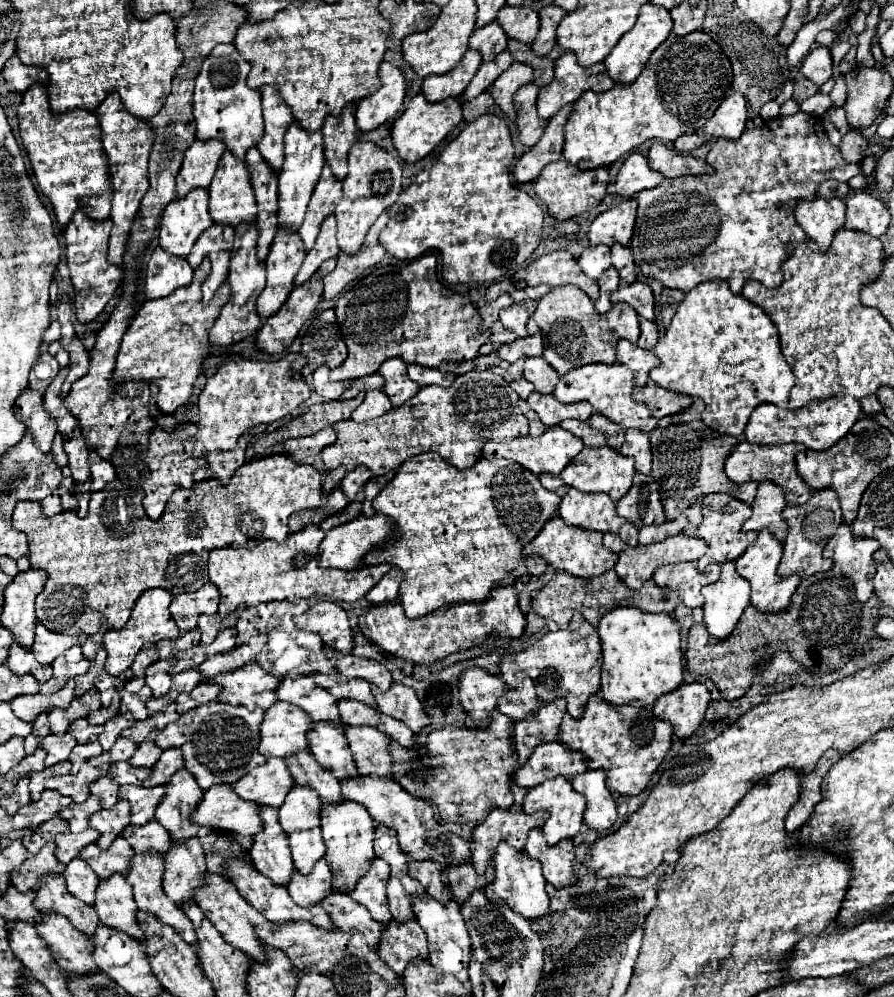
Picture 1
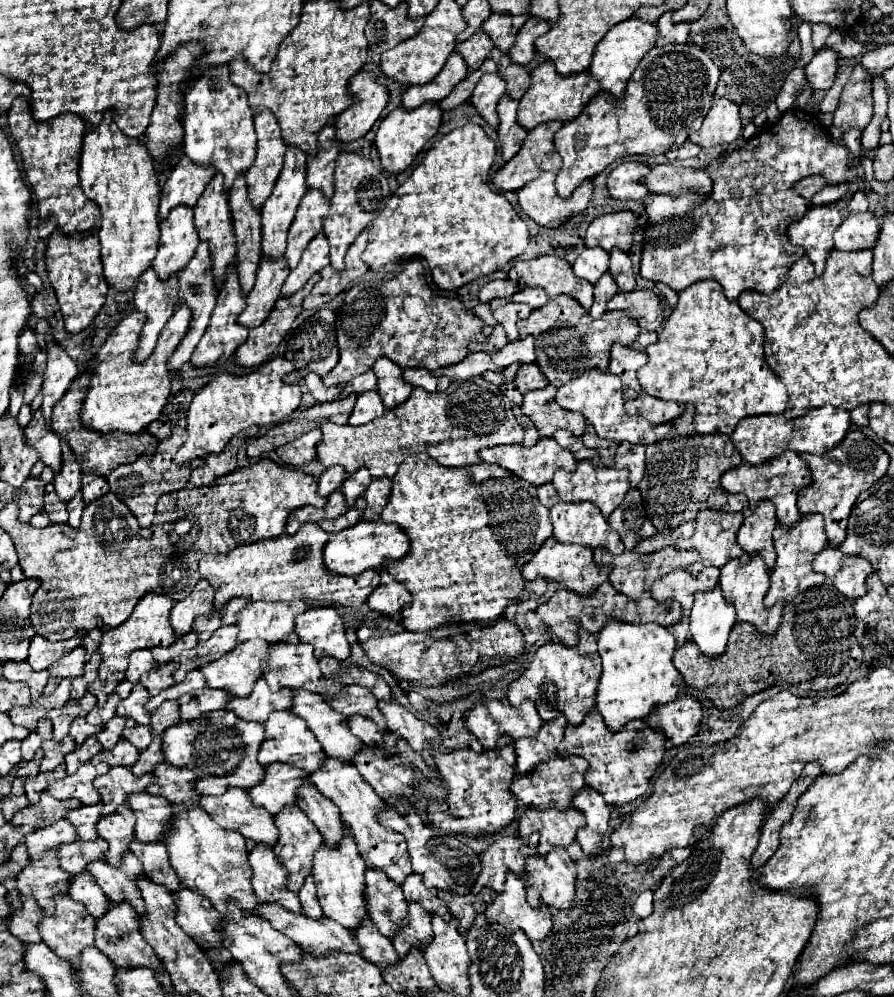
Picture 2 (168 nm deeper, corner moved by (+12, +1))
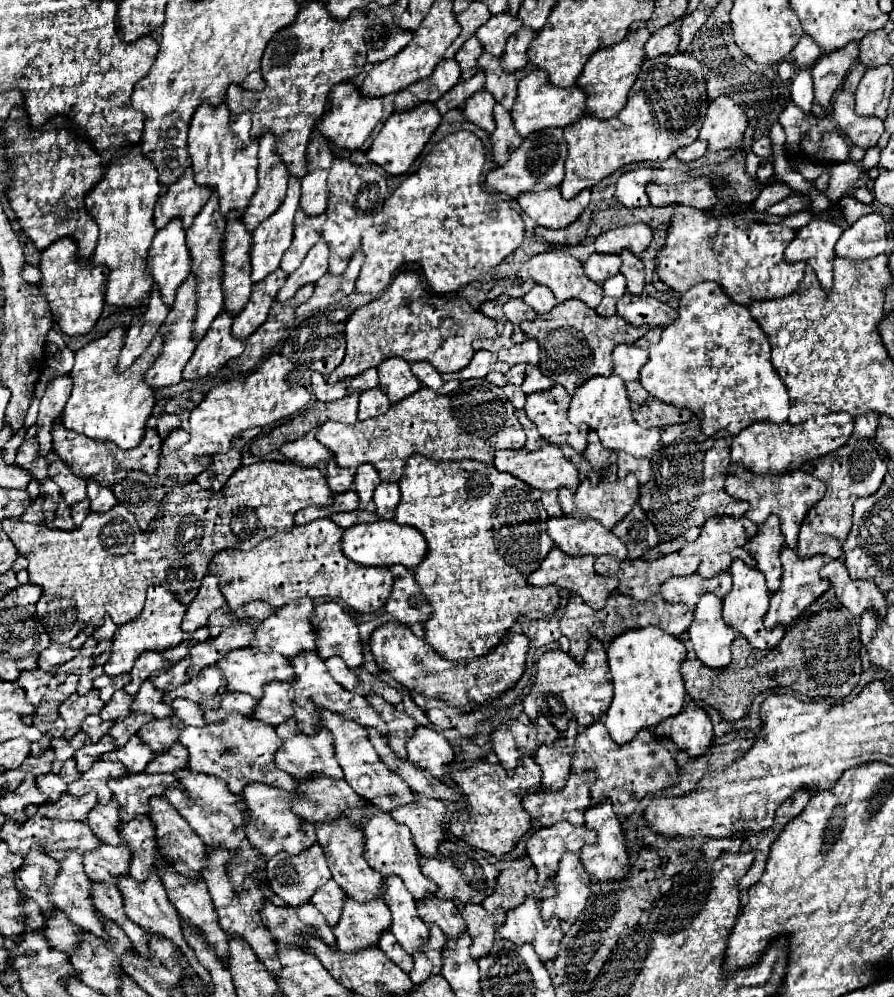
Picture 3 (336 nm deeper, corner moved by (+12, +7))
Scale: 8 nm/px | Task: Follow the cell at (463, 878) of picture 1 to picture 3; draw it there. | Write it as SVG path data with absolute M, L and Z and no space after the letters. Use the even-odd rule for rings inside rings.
M457 903L463 919L467 921L469 935L473 939L471 955L473 959L481 959L493 951L495 943L495 917L489 915L483 907L471 903Z

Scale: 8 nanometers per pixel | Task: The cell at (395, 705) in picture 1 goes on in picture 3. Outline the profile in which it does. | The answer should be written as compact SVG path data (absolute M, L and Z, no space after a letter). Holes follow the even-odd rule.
M431 727L415 729L415 735L407 743L407 753L415 767L429 771L439 781L443 781L443 767L455 761L455 753L447 739Z

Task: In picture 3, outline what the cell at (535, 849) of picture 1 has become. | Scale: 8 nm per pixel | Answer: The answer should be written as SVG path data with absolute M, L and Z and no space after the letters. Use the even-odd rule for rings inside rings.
M577 853L563 855L555 883L557 895L553 899L541 901L541 915L545 921L555 917L571 925L587 907L587 899L591 895L591 879L589 875L585 875L585 869Z

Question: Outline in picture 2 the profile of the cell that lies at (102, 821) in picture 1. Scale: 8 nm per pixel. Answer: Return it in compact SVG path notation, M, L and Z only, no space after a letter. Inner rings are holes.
M121 805L115 813L105 815L99 819L97 823L97 833L99 837L103 837L109 843L109 849L105 853L105 861L109 865L119 865L121 859L121 849L127 849L129 845L129 837L133 835L133 811L125 805Z

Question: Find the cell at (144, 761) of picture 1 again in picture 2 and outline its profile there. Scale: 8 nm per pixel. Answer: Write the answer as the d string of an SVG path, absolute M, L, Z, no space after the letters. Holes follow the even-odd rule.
M155 739L149 749L143 749L141 755L139 755L139 761L135 761L135 765L131 765L131 771L135 775L141 775L141 773L149 773L153 771L153 767L157 763L161 763L165 757L161 753L161 739Z

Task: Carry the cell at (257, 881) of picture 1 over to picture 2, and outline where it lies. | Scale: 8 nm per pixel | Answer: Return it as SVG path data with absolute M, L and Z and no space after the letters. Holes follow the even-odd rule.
M259 903L257 905L257 915L263 917L265 921L269 921L275 929L279 929L283 935L287 935L289 939L293 939L297 945L301 945L307 951L313 953L329 953L329 951L345 951L345 953L359 953L359 945L353 941L353 935L349 933L349 929L345 929L343 925L339 925L337 921L329 919L329 917L321 917L321 919L311 919L305 917L303 913L291 913L281 905L275 903Z

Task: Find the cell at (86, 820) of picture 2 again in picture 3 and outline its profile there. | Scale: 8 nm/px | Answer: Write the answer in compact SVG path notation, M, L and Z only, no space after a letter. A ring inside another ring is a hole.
M113 799L107 805L97 805L91 813L89 813L89 827L95 831L95 835L101 839L101 843L107 845L123 845L125 839L119 835L119 803L117 799Z

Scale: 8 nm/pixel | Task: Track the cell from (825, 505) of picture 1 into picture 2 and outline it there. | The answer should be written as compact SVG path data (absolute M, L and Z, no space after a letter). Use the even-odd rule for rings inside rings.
M821 513L801 515L793 527L785 527L777 523L777 527L773 529L773 541L775 541L775 551L777 551L777 563L771 569L771 587L765 595L765 605L773 605L777 599L791 601L797 593L813 585L821 585L825 581L825 575L815 573L811 567L813 557L821 551L821 545L825 545L827 541Z

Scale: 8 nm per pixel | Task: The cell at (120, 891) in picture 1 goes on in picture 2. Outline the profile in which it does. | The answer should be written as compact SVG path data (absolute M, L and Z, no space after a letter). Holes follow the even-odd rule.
M129 901L109 903L107 913L97 917L95 945L97 949L101 949L101 953L111 957L113 965L149 965L151 969L157 969L157 965L161 965L155 951L149 949L145 937L141 937L141 931L137 929L137 913L133 905L129 905Z

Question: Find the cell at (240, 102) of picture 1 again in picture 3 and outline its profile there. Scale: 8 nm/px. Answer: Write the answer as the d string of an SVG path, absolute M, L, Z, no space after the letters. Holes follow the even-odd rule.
M221 103L221 107L201 105L195 111L193 121L189 125L189 155L193 161L195 183L211 187L213 191L219 193L217 197L219 197L219 207L221 207L223 215L237 211L241 217L245 213L245 209L249 207L249 201L257 189L257 145L259 143L251 137L251 115L249 113L241 113L233 121L225 103Z

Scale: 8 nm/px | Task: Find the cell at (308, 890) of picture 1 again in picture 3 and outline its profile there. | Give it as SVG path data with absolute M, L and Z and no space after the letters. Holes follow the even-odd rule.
M331 879L327 881L323 887L319 887L313 895L313 905L323 913L325 921L329 923L329 927L335 927L339 923L341 917L341 907L347 899L347 893Z

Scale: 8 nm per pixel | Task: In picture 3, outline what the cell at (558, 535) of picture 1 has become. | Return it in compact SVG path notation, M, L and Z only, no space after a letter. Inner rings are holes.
M551 549L551 553L545 557L541 567L529 575L527 583L533 587L545 587L545 585L557 585L559 589L567 589L573 595L579 595L585 603L589 603L593 609L603 609L607 599L617 591L617 577L603 577L593 571L593 557L585 559L569 559L567 555L561 555L561 551Z

